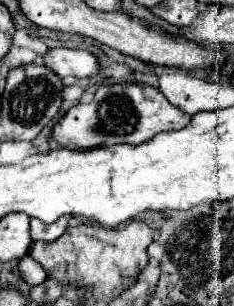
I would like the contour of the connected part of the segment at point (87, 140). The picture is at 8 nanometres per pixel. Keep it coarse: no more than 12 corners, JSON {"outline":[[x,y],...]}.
{"outline":[[101,85],[53,137],[67,149],[139,145],[191,115],[159,89]]}

